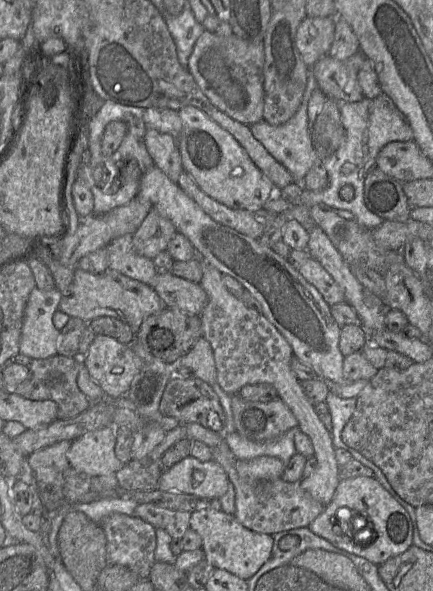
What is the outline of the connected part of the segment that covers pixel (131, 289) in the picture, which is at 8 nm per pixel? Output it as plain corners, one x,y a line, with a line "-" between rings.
75,268
73,282
67,295
62,295
58,309
69,315
90,322
98,317
112,317
138,329
144,319
167,306
155,290
147,284
131,279
115,270
93,274

